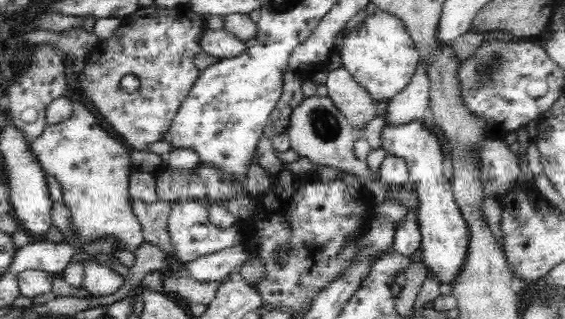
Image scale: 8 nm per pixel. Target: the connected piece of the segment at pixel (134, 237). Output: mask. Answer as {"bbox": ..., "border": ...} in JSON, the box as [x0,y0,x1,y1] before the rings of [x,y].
{"bbox":[30,102,144,253],"border":[[[74,102],[72,108],[69,119],[58,124],[45,125],[41,135],[30,142],[30,148],[46,175],[52,175],[59,181],[63,199],[73,216],[72,229],[78,233],[78,237],[83,237],[82,245],[92,242],[97,237],[118,237],[124,249],[133,253],[144,242],[144,235],[134,209],[129,204],[129,169],[133,167],[129,161],[127,147],[117,139],[109,137],[109,133],[99,125],[99,121],[91,115],[91,111],[83,103]]]}

